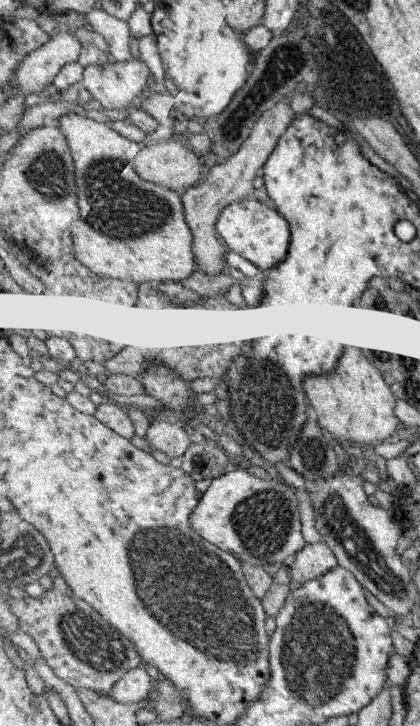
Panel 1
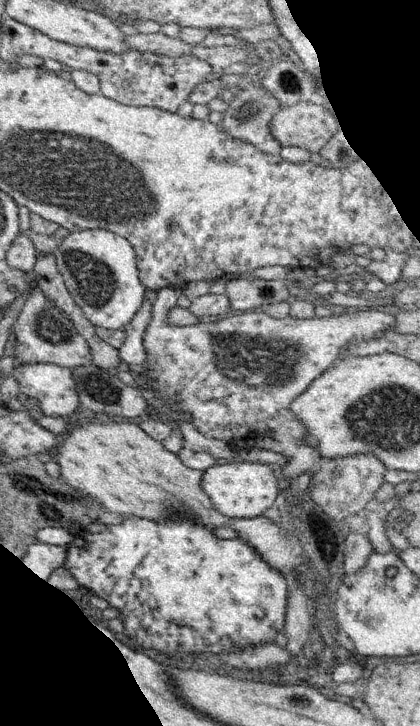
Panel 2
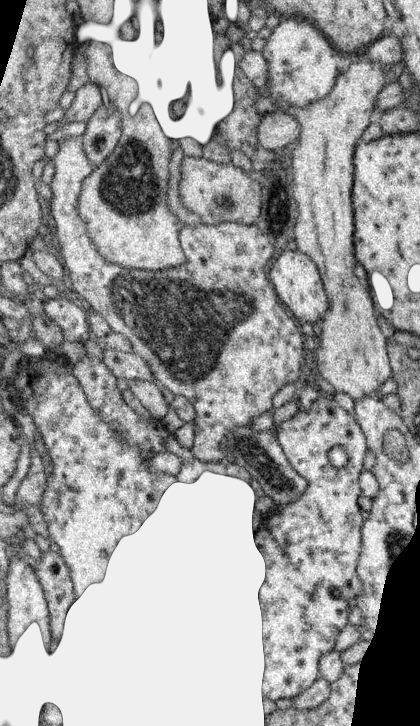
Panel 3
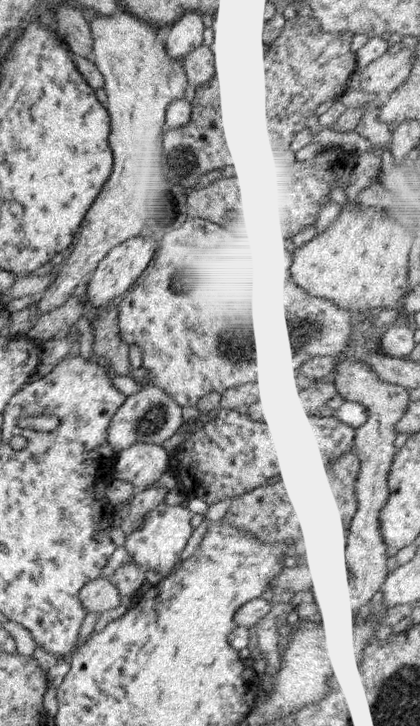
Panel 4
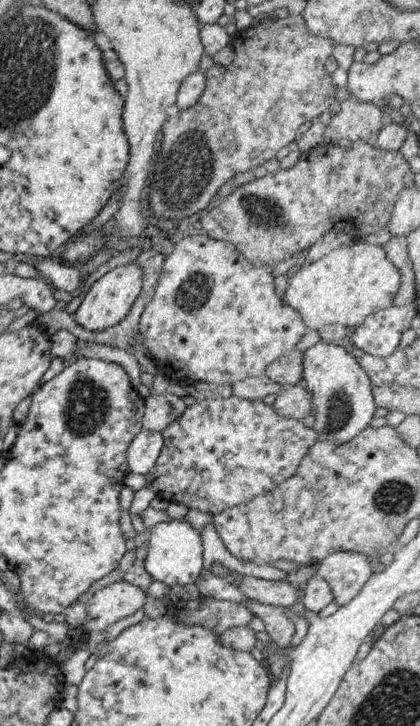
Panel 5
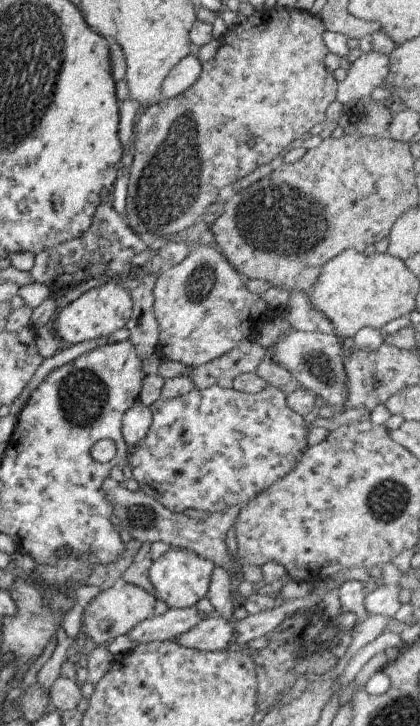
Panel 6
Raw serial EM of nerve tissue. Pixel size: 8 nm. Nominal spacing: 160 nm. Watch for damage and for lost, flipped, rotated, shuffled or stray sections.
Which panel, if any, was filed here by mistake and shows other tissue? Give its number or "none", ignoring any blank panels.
none

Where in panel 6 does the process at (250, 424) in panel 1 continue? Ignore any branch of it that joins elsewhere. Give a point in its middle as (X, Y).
(27, 132)

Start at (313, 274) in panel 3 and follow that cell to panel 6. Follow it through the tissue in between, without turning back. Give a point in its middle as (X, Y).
(95, 314)

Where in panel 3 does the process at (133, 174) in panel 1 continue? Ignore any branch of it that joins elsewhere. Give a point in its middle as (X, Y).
(122, 199)

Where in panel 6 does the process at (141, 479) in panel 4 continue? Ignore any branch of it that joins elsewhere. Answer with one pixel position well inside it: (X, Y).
(135, 421)

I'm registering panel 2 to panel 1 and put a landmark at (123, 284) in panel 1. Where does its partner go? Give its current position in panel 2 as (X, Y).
(319, 368)

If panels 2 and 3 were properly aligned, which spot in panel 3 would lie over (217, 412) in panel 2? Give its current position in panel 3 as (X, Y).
(246, 335)

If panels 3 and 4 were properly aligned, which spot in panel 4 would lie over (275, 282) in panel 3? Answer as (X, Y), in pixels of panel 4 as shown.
(163, 255)

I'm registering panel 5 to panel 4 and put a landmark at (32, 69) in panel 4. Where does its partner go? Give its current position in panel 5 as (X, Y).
(45, 74)

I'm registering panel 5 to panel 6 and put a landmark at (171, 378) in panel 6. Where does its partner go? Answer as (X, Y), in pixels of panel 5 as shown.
(172, 382)

